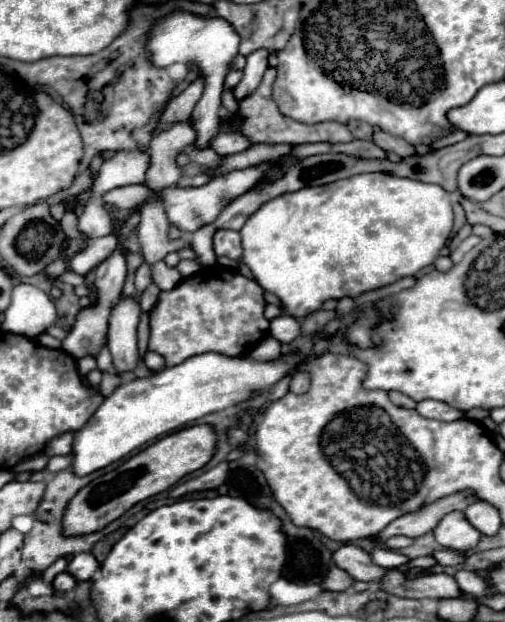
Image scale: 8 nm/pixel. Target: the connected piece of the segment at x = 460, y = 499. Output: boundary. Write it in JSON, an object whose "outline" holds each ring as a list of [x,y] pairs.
{"outline":[[[457,492],[457,494],[451,494],[451,496],[445,496],[433,504],[427,504],[423,506],[421,510],[417,512],[409,512],[409,514],[403,514],[401,518],[393,520],[377,538],[373,538],[375,542],[385,542],[387,538],[391,536],[397,536],[397,534],[403,534],[403,536],[409,536],[409,538],[419,538],[427,532],[431,532],[437,522],[453,512],[453,510],[465,510],[465,506],[469,506],[471,502],[475,502],[477,496],[473,492]]]}

